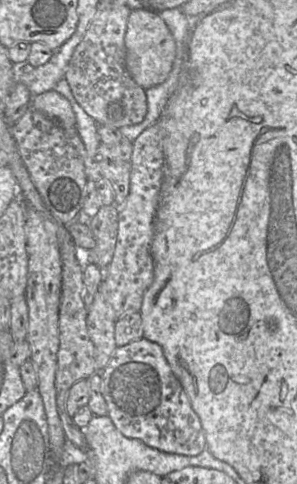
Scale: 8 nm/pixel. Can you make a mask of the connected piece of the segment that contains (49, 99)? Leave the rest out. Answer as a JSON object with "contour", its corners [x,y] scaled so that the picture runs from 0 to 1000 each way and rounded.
{"contour":[[[182,186],[118,196],[101,219],[189,250],[222,271],[256,271],[256,244],[232,209]]]}

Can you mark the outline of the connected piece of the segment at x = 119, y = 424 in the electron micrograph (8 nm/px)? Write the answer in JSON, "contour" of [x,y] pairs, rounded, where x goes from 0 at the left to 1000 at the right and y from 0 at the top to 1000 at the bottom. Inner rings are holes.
{"contour":[[[492,698],[391,717],[360,756],[333,769],[360,860],[421,903],[471,909],[545,934],[660,942],[694,928],[690,897],[636,820],[552,736],[545,717]]]}

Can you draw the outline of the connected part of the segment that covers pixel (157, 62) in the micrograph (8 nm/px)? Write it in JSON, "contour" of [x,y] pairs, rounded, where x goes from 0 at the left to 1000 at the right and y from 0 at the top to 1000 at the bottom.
{"contour":[[[495,19],[438,23],[421,70],[421,138],[444,163],[481,184],[545,171],[566,157],[586,116],[582,76],[532,27]]]}

